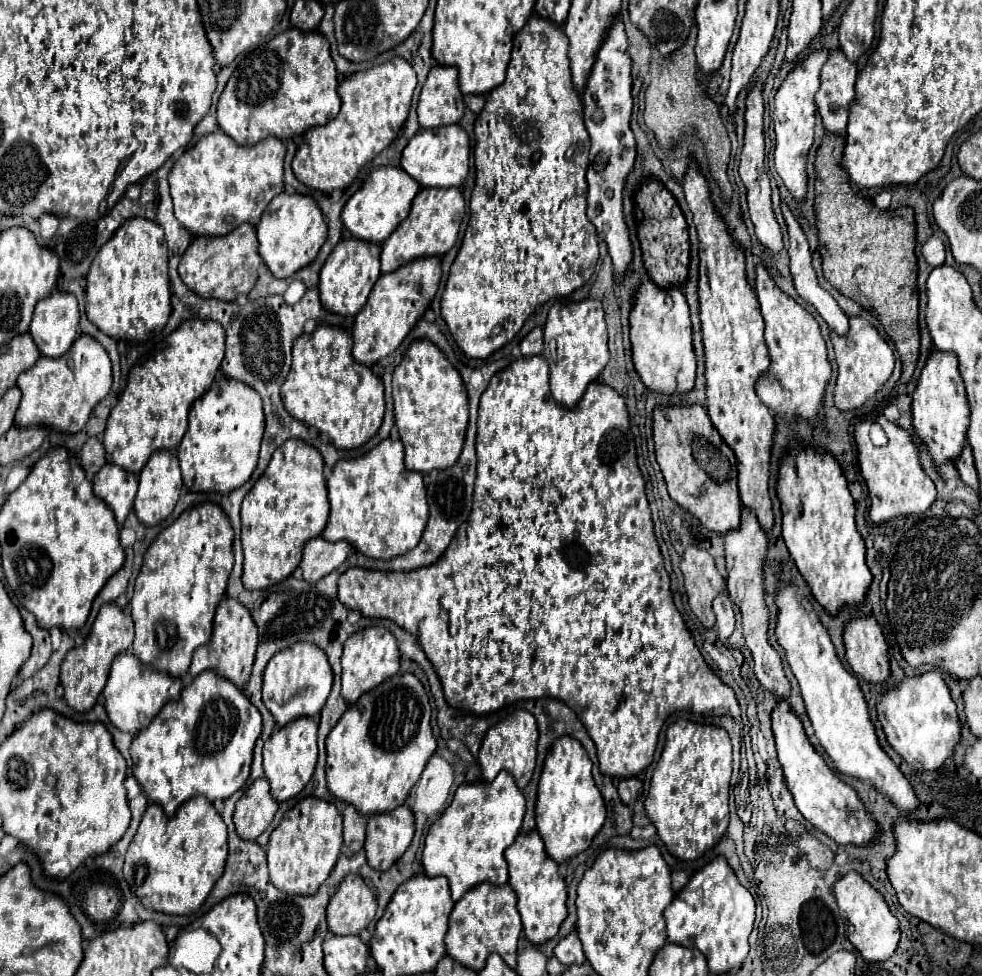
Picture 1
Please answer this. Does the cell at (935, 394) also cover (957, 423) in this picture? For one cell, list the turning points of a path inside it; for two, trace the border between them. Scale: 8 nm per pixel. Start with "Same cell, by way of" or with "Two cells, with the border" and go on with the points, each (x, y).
Same cell, by way of (954, 407)

